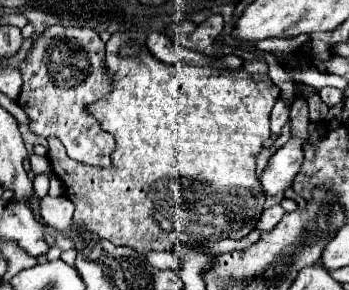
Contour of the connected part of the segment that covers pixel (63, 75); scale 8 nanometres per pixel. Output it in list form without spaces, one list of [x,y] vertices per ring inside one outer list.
[[[50,26],[44,36],[38,38],[30,56],[20,64],[22,88],[18,96],[18,106],[28,116],[28,128],[44,138],[56,136],[64,144],[70,158],[92,164],[92,166],[110,166],[110,154],[114,152],[114,138],[106,134],[100,124],[86,114],[86,106],[104,98],[112,90],[112,74],[106,74],[104,68],[104,42],[98,32],[92,28],[66,28],[66,26]]]

